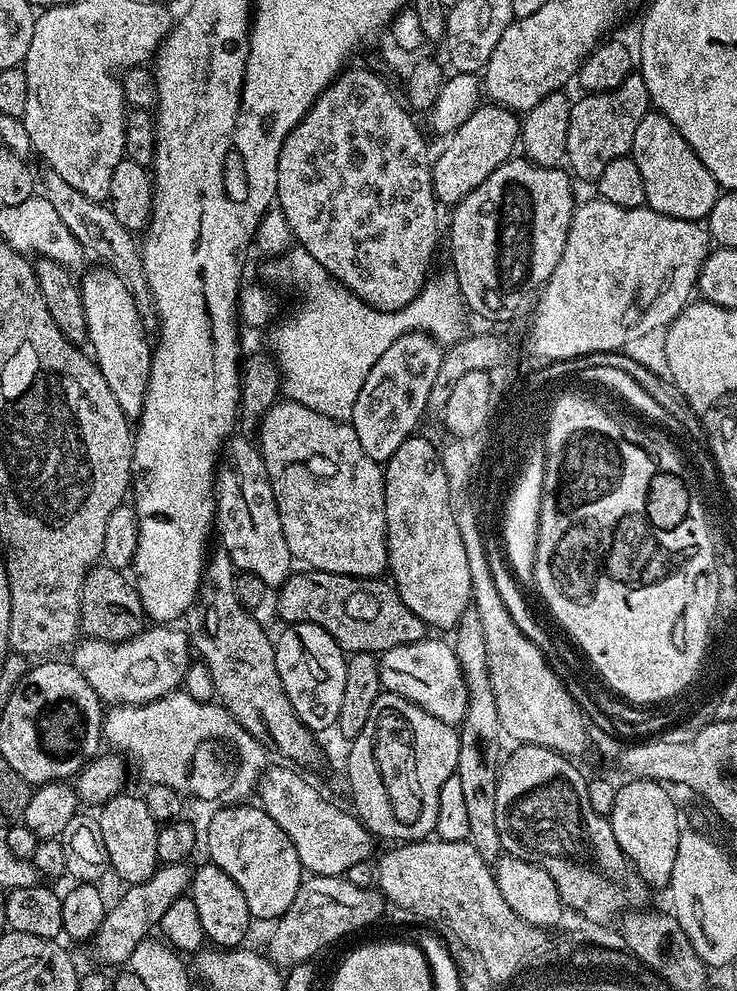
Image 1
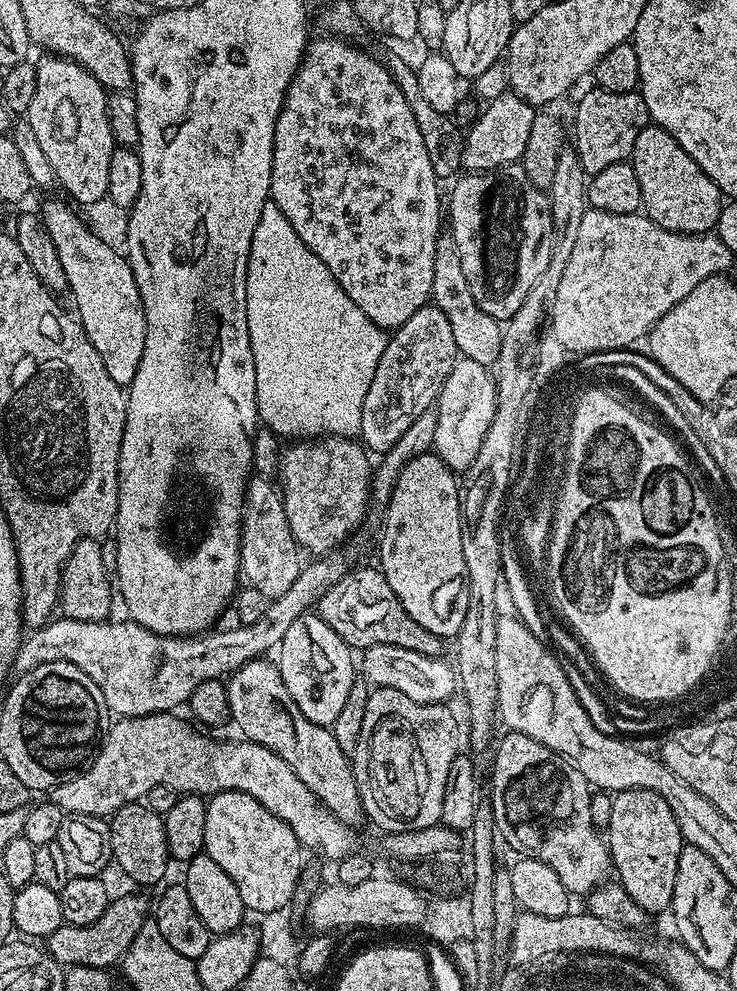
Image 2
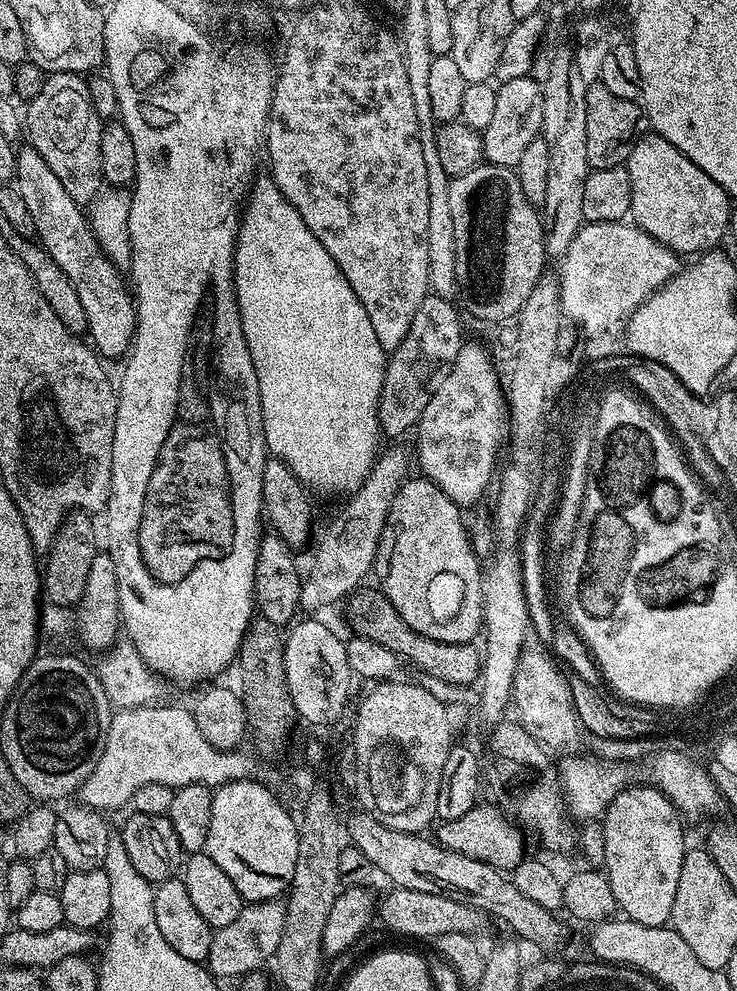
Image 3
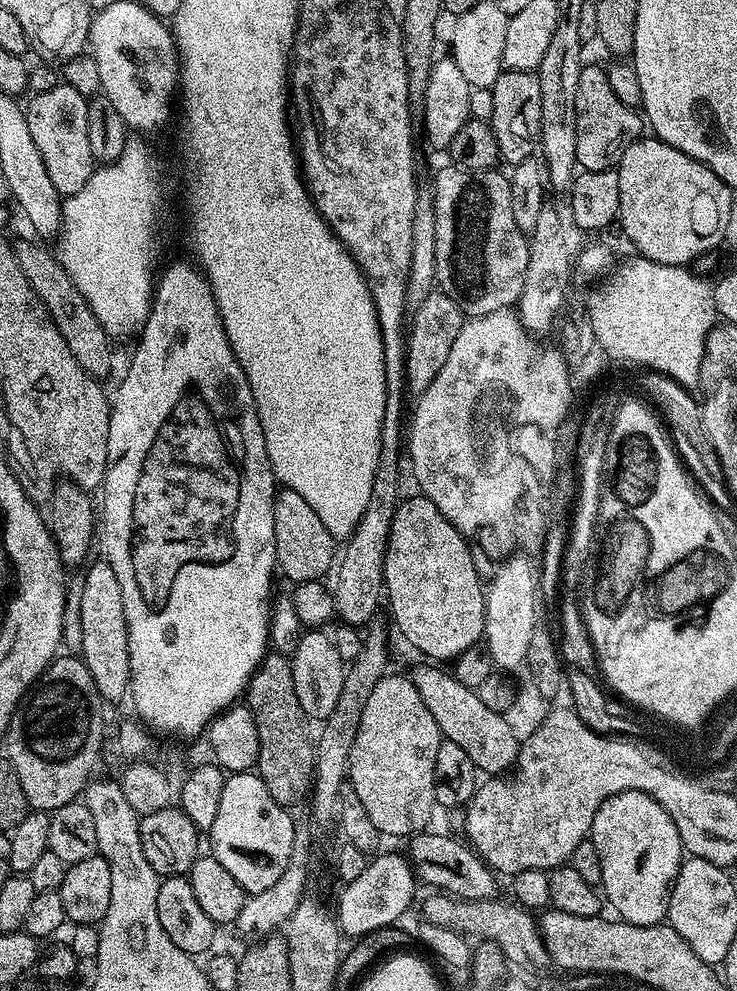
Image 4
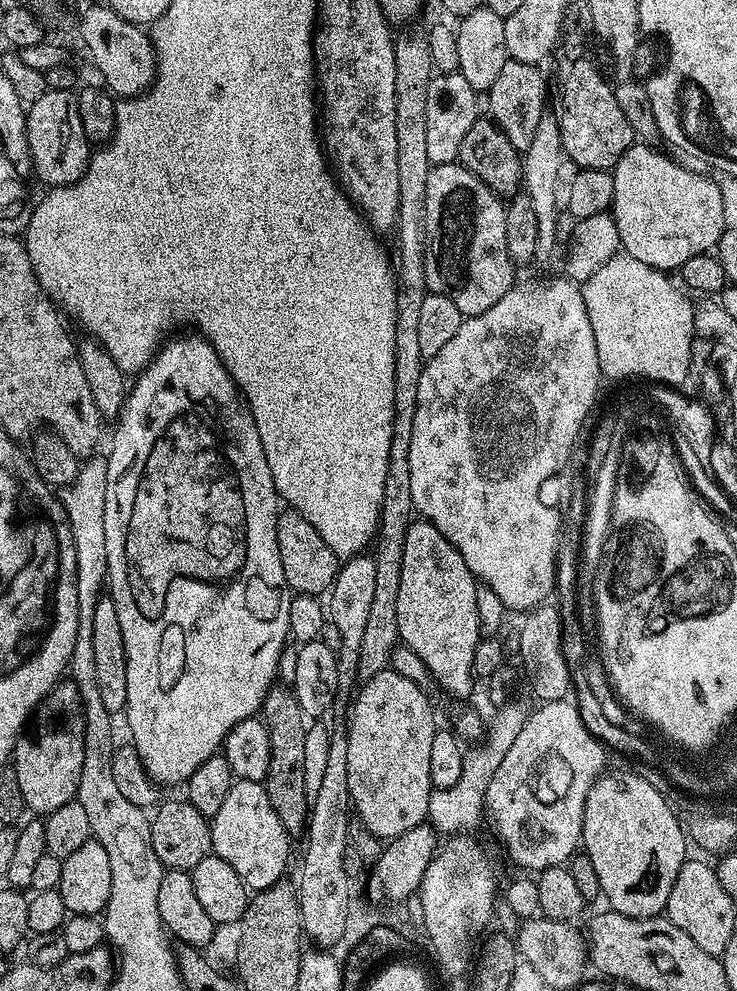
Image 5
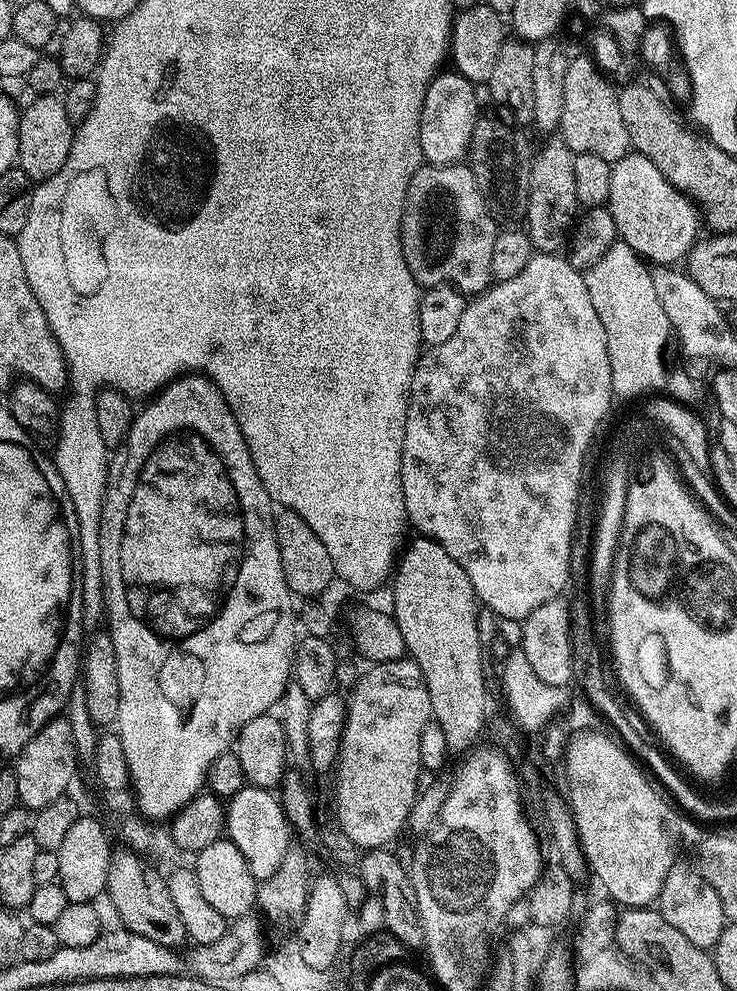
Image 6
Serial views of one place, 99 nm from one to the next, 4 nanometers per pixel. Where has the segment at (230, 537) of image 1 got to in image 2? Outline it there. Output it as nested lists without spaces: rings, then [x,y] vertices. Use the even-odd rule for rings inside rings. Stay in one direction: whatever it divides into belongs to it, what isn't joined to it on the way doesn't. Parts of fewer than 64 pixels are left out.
[[[253,477],[245,492],[240,531],[240,565],[245,581],[249,587],[259,590],[269,602],[277,600],[298,580],[302,567],[299,554],[300,547],[286,521],[281,493],[269,479]]]

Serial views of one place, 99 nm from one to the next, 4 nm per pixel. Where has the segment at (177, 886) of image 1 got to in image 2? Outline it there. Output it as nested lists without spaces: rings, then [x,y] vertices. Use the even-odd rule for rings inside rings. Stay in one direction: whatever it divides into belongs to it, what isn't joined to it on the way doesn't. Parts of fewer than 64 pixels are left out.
[[[140,894],[113,897],[97,922],[92,922],[90,926],[64,924],[45,939],[44,945],[61,967],[82,965],[109,969],[115,963],[117,965],[128,952],[138,930],[147,921],[147,912],[149,915],[150,902]]]

